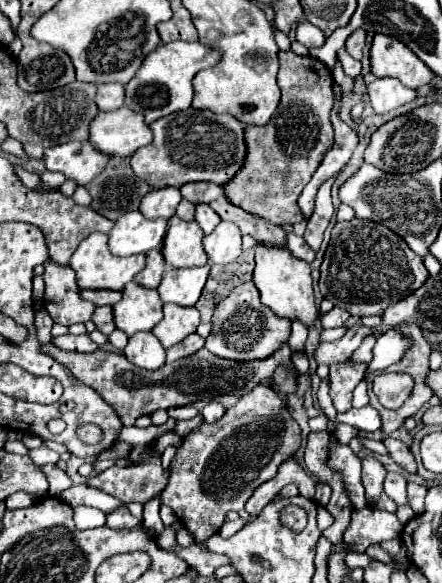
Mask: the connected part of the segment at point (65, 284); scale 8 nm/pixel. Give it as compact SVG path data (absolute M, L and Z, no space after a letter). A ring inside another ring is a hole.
M53 259L45 261L45 309L49 311L51 319L59 325L73 325L73 323L85 323L91 319L95 305L87 303L79 295L79 287L75 283L75 271L67 267L59 267L59 263L53 263Z

